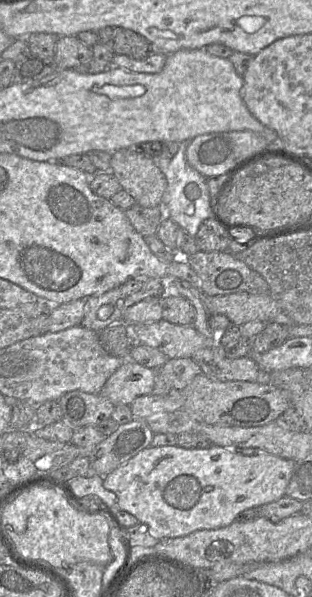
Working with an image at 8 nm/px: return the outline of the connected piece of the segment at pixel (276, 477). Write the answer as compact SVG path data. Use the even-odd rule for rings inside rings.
M212 445L207 449L180 446L148 447L103 477L103 486L117 496L117 507L134 515L149 527L157 539L186 536L197 530L226 527L249 508L261 507L285 496L295 462L263 451L256 456L240 454L236 449Z

